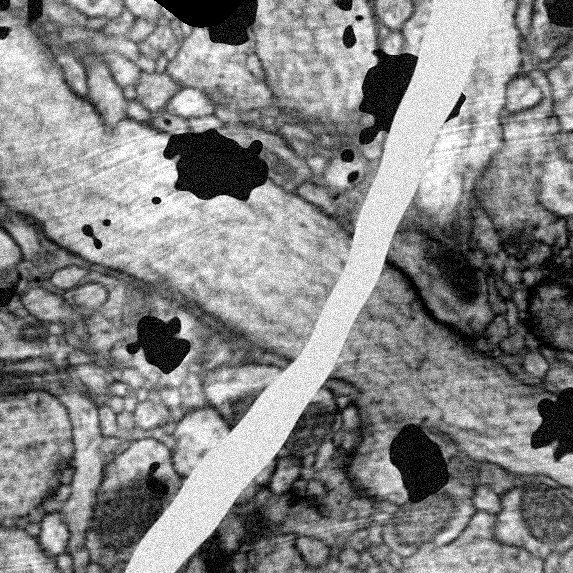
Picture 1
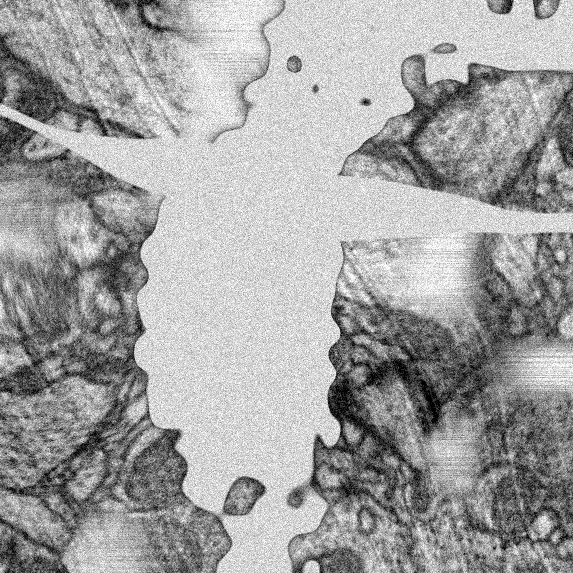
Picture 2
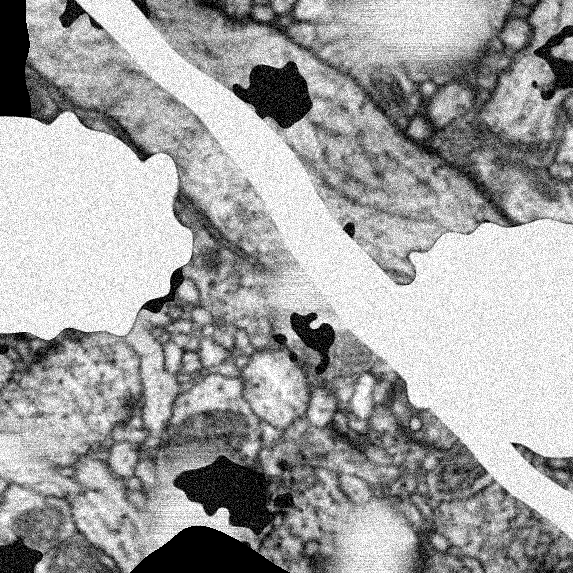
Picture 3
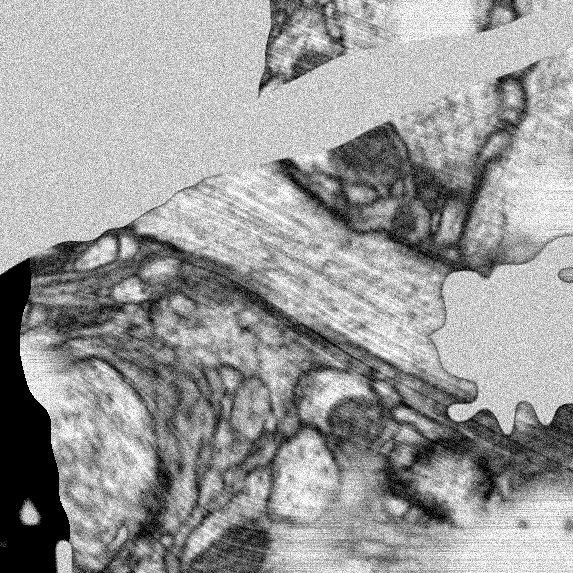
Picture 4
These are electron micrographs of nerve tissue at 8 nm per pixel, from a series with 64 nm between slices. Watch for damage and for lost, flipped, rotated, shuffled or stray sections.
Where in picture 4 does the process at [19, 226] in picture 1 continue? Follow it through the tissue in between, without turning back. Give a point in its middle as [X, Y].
[129, 248]

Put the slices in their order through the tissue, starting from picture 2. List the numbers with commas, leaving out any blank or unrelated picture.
2, 4, 3, 1

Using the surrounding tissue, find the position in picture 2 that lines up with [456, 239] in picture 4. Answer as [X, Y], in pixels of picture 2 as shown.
[407, 136]

